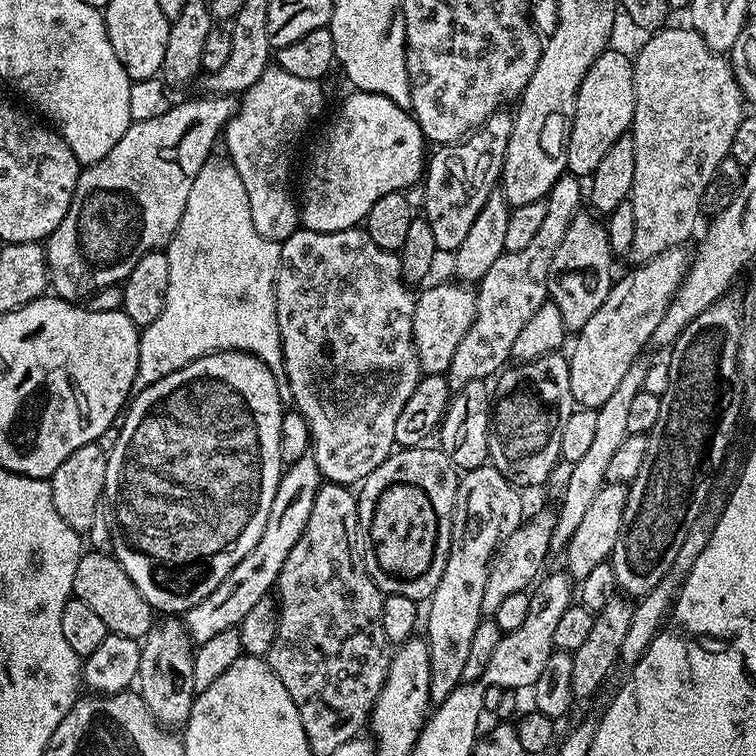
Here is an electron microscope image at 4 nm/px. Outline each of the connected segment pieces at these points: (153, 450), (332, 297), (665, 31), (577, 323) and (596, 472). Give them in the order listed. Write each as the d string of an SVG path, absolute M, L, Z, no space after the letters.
M207 352L202 358L182 366L182 370L174 370L174 374L162 378L162 382L154 382L154 386L135 393L134 399L127 405L119 425L120 433L108 452L108 469L104 483L104 496L112 506L114 525L111 551L122 570L130 574L130 582L134 582L134 586L142 590L142 598L146 598L146 602L150 602L157 613L183 614L198 606L198 602L202 602L206 594L215 590L222 578L226 578L226 574L230 574L230 570L234 570L234 566L238 566L238 562L242 562L242 558L246 558L246 554L250 554L250 550L258 546L282 475L278 438L282 434L282 418L286 405L280 401L280 388L282 392L277 373L269 370L258 357L251 356L248 352Z
M301 227L290 238L280 244L280 269L276 272L276 317L278 318L278 334L282 338L282 358L284 359L283 379L286 388L292 391L295 411L306 418L308 429L312 435L310 455L318 466L321 477L330 484L356 486L363 482L387 456L391 456L397 447L394 438L394 426L398 423L398 414L402 414L402 406L414 394L414 386L418 386L421 378L420 363L416 357L416 347L412 341L412 323L416 309L417 293L413 291L402 274L400 257L395 252L387 252L374 246L374 238L370 238L363 227L347 228L341 232L315 232Z
M665 26L651 33L634 57L634 118L630 135L634 138L634 186L630 197L634 206L634 242L630 253L636 262L687 245L696 219L701 219L704 187L714 177L719 163L729 157L730 142L738 131L738 122L746 115L746 101L732 73L727 55L714 51L695 28Z
M591 211L577 212L550 262L548 300L558 306L565 329L572 334L579 332L582 326L586 326L586 322L590 322L592 315L598 311L598 306L606 302L606 294L610 294L614 283L614 257L610 250L608 230L601 221L599 224L595 219L599 220Z
M641 358L634 361L630 370L626 370L622 382L618 382L614 394L610 394L610 398L606 398L603 406L596 409L598 422L594 426L594 439L590 441L585 456L578 458L578 462L571 465L569 472L572 473L568 476L568 485L564 488L564 497L560 500L560 509L555 509L554 512L556 522L554 524L554 534L550 534L549 553L563 553L570 542L570 538L574 538L574 530L578 530L578 525L582 522L586 509L594 503L594 494L598 494L598 490L604 487L606 466L610 466L610 458L614 458L618 446L622 446L622 442L628 436L626 417L628 416L630 402L633 400L634 394L644 391L648 366L649 361L647 359Z

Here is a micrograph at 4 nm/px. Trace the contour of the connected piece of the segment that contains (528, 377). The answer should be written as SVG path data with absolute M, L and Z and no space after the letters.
M551 352L542 358L534 358L513 363L499 373L494 384L494 403L492 419L488 426L488 455L493 468L511 482L524 488L536 488L548 480L560 460L562 429L574 410L574 401L570 394L570 370L568 361L560 352Z

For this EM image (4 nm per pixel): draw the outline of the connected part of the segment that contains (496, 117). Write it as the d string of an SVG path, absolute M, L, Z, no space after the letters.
M507 111L496 112L463 140L455 144L441 144L433 156L431 153L427 157L426 175L422 180L425 190L422 216L430 222L430 231L434 233L434 242L441 253L452 254L458 246L462 246L474 218L478 218L478 210L486 206L486 198L497 187L512 133L513 113Z

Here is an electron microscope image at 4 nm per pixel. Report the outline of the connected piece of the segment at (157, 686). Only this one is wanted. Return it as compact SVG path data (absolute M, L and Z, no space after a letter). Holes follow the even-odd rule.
M164 618L153 623L140 645L138 691L147 708L161 725L174 728L187 723L195 700L194 645L183 623L176 618ZM177 724L177 726L176 726Z

